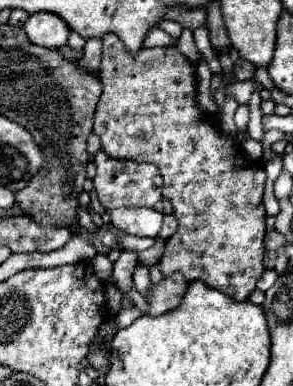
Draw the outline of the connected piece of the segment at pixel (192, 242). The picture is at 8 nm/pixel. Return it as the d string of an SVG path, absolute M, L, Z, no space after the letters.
M105 35L99 81L103 85L103 95L97 103L93 133L101 139L103 151L113 159L157 165L163 177L163 197L171 201L173 215L179 221L177 233L165 241L165 253L159 261L161 273L169 277L179 271L189 281L203 281L207 287L227 293L233 301L247 301L257 279L265 271L263 237L267 233L267 211L263 205L263 191L267 173L263 163L251 163L231 137L223 137L213 117L197 107L197 77L193 65L175 45L141 49L139 55L133 55L125 49L121 39Z

